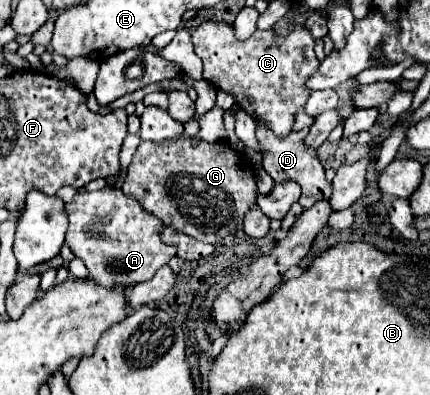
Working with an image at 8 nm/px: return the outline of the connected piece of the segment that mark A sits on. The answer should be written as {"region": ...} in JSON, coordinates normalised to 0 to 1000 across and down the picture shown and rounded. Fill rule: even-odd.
{"region":[[[260,473],[209,489],[177,489],[172,504],[153,514],[153,620],[177,651],[195,661],[200,681],[209,686],[209,706],[223,711],[223,722],[237,722],[247,732],[279,722],[298,732],[316,716],[353,706],[358,691],[372,676],[391,671],[391,661],[409,646],[409,625],[386,620],[372,600],[381,565],[316,514],[316,504]]]}

